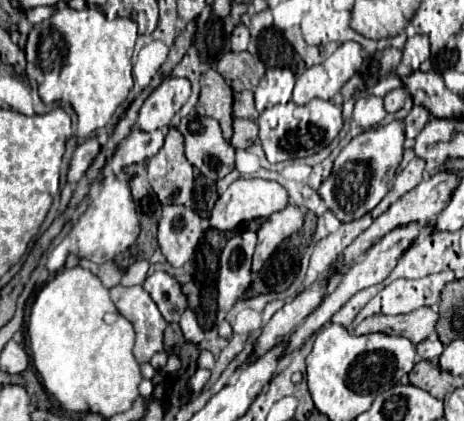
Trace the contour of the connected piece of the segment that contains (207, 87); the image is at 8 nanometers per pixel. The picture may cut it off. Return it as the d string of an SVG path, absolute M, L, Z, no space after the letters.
M208 70L200 78L202 92L196 106L196 112L200 116L212 116L220 122L224 138L232 138L232 88L226 84L226 80L216 72Z

